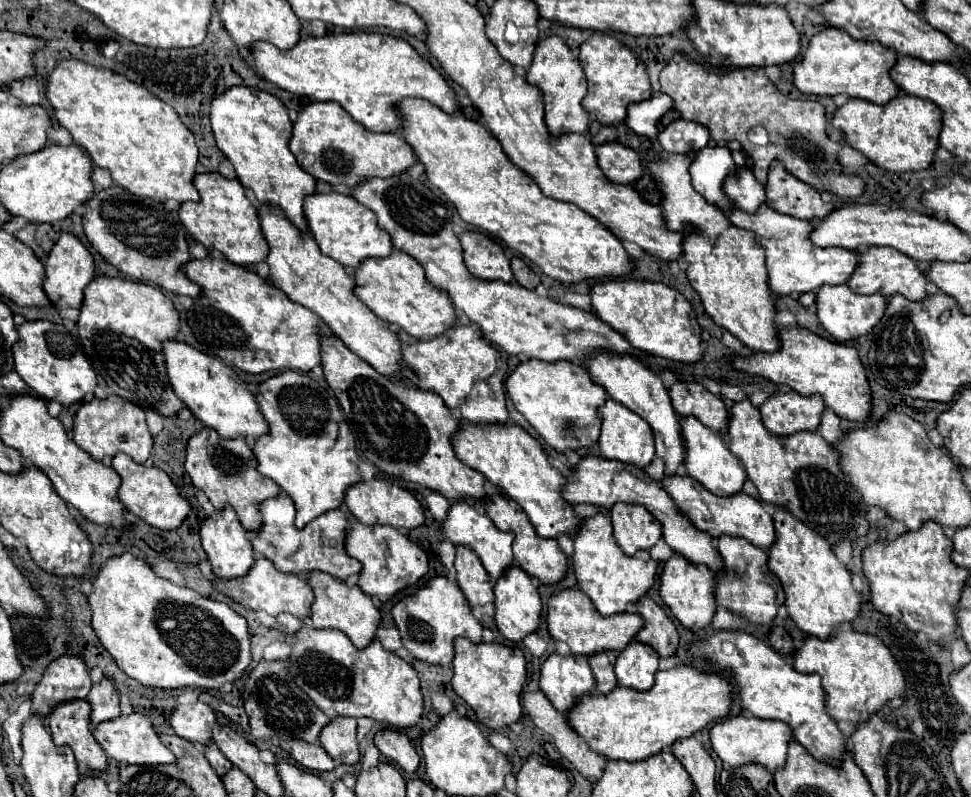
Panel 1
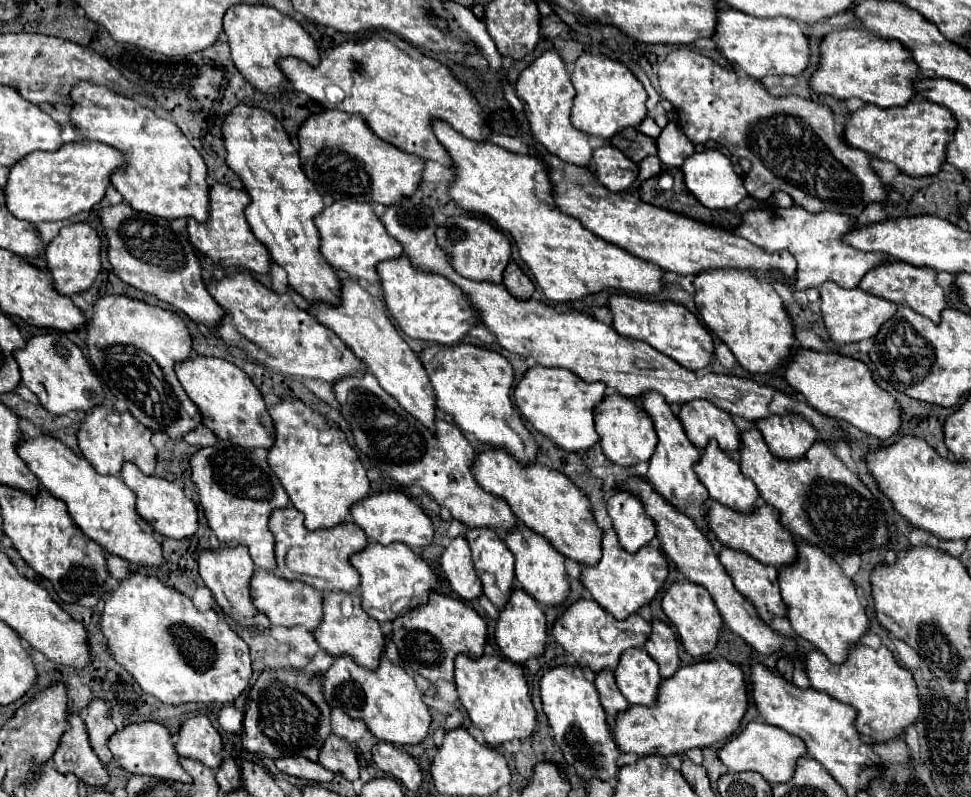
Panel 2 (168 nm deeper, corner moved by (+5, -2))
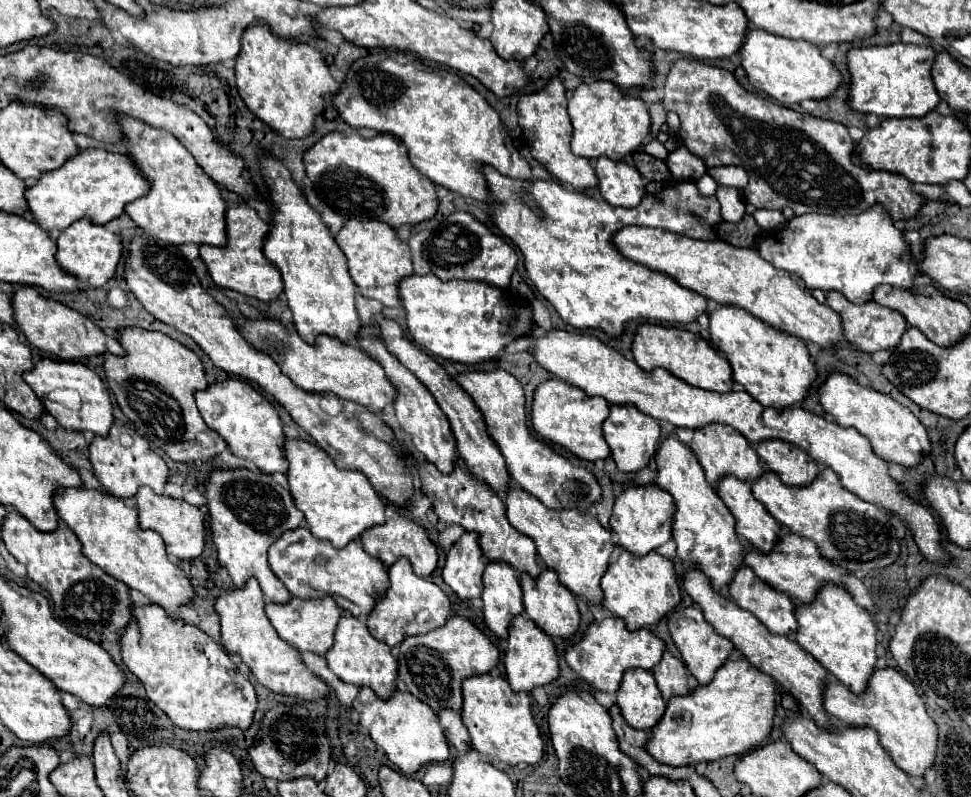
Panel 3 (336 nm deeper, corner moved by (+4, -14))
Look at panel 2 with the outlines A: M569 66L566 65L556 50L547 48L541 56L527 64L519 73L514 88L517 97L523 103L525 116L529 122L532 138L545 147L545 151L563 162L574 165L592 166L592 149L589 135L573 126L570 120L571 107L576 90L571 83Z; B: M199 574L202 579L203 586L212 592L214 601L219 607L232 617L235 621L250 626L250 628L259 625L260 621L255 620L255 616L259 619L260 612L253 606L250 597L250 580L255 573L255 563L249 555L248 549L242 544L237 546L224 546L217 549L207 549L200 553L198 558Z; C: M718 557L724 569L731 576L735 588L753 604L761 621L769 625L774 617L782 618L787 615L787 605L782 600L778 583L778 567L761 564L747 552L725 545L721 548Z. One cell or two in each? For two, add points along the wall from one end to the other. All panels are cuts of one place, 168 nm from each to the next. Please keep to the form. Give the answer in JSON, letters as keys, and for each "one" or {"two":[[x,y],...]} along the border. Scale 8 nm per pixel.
{"A":"one","B":"one","C":"one"}

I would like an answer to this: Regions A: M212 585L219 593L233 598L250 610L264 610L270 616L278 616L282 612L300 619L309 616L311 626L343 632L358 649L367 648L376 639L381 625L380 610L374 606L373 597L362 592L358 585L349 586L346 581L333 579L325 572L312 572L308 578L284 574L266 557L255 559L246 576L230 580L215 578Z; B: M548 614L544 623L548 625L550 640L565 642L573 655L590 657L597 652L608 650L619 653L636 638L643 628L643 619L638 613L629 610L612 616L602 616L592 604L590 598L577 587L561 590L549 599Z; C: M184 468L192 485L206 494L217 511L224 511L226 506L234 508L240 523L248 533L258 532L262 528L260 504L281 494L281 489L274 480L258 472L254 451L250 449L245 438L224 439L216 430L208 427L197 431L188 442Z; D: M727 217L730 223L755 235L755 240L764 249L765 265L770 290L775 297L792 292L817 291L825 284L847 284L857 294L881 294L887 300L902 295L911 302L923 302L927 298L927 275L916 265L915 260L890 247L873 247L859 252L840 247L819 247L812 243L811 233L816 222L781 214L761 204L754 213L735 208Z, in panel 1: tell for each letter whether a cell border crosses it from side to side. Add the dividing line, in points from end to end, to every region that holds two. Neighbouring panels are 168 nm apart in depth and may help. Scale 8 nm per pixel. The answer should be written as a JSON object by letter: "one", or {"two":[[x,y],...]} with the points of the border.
{"A":{"two":[[308,578],[308,583],[314,596],[309,616]]},"B":"one","C":"one","D":{"two":[[860,252],[857,265],[847,283]]}}

